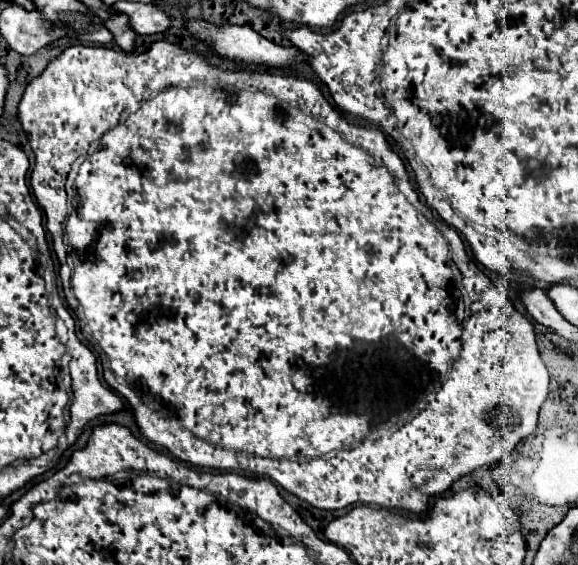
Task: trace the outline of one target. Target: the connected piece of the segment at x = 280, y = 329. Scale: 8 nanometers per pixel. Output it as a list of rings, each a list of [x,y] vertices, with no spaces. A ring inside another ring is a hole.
[[[159,40],[159,42],[153,42],[149,46],[147,52],[133,52],[133,54],[127,54],[123,50],[113,50],[113,48],[103,48],[103,46],[71,46],[67,48],[59,58],[55,58],[41,76],[37,76],[25,90],[23,94],[23,100],[19,104],[19,120],[23,124],[23,130],[27,132],[29,136],[29,142],[31,142],[31,148],[37,156],[37,164],[35,164],[35,170],[31,174],[31,188],[35,192],[35,198],[39,202],[39,206],[45,210],[45,218],[47,218],[47,230],[51,232],[51,238],[53,238],[53,248],[59,256],[59,262],[61,262],[61,270],[69,270],[65,266],[65,252],[73,264],[73,278],[71,278],[71,286],[73,286],[73,292],[75,292],[75,298],[79,300],[79,306],[83,310],[83,316],[91,328],[91,334],[95,338],[95,342],[101,346],[101,350],[107,354],[109,358],[109,364],[111,364],[111,370],[115,372],[117,378],[123,378],[127,380],[125,384],[133,386],[137,390],[137,398],[131,398],[133,400],[133,412],[135,412],[135,418],[137,418],[137,424],[143,432],[143,436],[147,440],[151,440],[153,444],[165,448],[167,452],[171,452],[175,458],[187,462],[187,464],[193,464],[193,466],[199,466],[199,468],[211,468],[211,470],[223,470],[223,472],[241,472],[241,474],[251,474],[251,476],[267,476],[269,480],[277,482],[279,486],[283,486],[287,492],[295,494],[297,498],[309,502],[311,506],[315,508],[323,508],[323,510],[339,510],[339,508],[345,508],[349,504],[375,504],[375,506],[383,506],[383,508],[403,508],[403,510],[413,510],[413,512],[425,512],[427,508],[427,498],[433,496],[433,494],[441,494],[443,490],[447,490],[457,478],[461,478],[463,474],[469,474],[485,464],[495,464],[499,462],[507,452],[511,452],[525,436],[533,434],[535,428],[537,428],[537,414],[539,414],[539,408],[541,404],[545,402],[547,394],[549,394],[549,374],[547,374],[547,368],[541,359],[538,346],[536,343],[536,334],[534,332],[534,325],[523,316],[519,314],[513,304],[507,300],[507,296],[503,292],[497,290],[497,286],[477,268],[477,264],[471,260],[470,255],[461,238],[455,228],[445,224],[443,220],[439,220],[439,216],[431,210],[426,204],[424,204],[419,197],[414,184],[411,181],[401,158],[395,154],[395,150],[389,146],[389,142],[385,140],[384,133],[373,126],[364,126],[361,124],[355,124],[350,122],[348,118],[339,114],[337,110],[331,108],[331,104],[325,100],[325,96],[321,94],[321,90],[309,82],[309,80],[293,77],[293,76],[280,76],[270,74],[267,72],[261,73],[257,71],[251,71],[243,68],[236,68],[233,70],[223,70],[215,65],[212,65],[205,56],[201,56],[199,52],[195,50],[187,50],[187,48],[181,48],[177,44],[169,44],[165,40]],[[79,156],[85,156],[85,162],[81,164],[79,168],[79,174],[77,174],[77,180],[73,184],[73,212],[67,216],[67,194],[65,194],[65,182],[67,182],[67,174],[71,170],[71,164],[79,158]],[[67,216],[67,224],[65,224],[65,244],[63,244],[63,220]],[[139,394],[149,394],[149,398],[165,398],[165,402],[171,402],[169,406],[177,406],[177,408],[183,408],[183,412],[177,412],[177,418],[183,420],[183,424],[179,424],[179,420],[175,420],[175,416],[167,416],[167,412],[159,412],[157,408],[151,408],[151,404],[147,404],[147,400],[139,400]],[[489,410],[489,422],[485,420],[485,424],[481,422],[481,426],[473,426],[473,432],[471,436],[463,436],[463,426],[467,426],[467,422],[471,422],[469,418],[477,418],[479,412],[487,412]],[[415,416],[419,416],[419,424],[429,424],[435,422],[437,426],[441,424],[447,424],[449,422],[449,436],[447,432],[443,432],[439,438],[441,440],[433,440],[431,438],[431,432],[405,432],[399,428],[399,430],[391,430],[389,426],[397,426],[397,424],[411,422]],[[187,426],[195,428],[195,436],[187,434]]]

